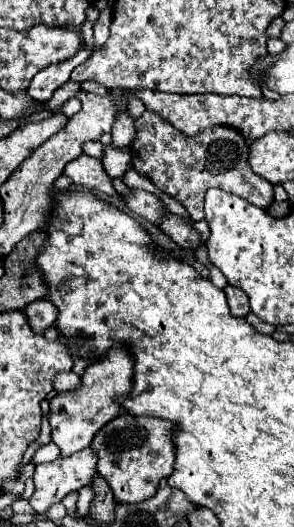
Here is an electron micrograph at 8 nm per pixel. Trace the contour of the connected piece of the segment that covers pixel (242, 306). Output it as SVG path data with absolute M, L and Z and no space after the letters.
M227 285L223 291L227 293L227 301L229 301L233 317L245 317L251 311L249 309L249 297L247 297L247 293L243 289Z

